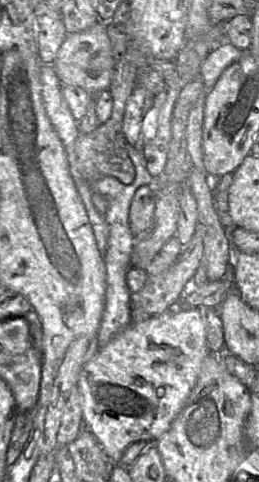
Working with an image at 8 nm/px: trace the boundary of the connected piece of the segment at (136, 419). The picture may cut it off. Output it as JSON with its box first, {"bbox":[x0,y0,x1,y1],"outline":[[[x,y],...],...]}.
{"bbox":[78,307,210,464],"outline":[[[198,307],[187,310],[167,310],[142,321],[131,322],[119,331],[104,347],[98,349],[95,356],[88,361],[79,374],[78,389],[81,397],[82,419],[85,426],[93,433],[104,452],[115,464],[119,464],[124,450],[137,441],[157,441],[170,428],[173,420],[185,406],[187,399],[194,388],[202,363],[210,350],[207,343],[205,326],[206,310],[209,307]]]}

